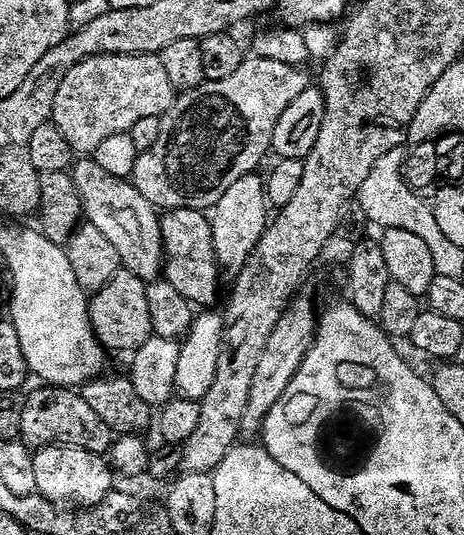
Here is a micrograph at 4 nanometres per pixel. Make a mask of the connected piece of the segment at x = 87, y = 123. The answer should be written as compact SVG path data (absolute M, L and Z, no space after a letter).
M159 54L150 55L91 55L82 61L78 61L66 73L66 77L62 77L62 85L58 85L58 93L54 93L54 105L52 106L52 124L62 133L62 137L66 137L66 141L72 146L73 152L76 153L92 153L96 146L101 145L108 137L115 134L131 132L135 128L139 119L154 119L164 114L172 105L174 98L174 88L170 85L170 77L166 77L166 69L162 69L162 61Z

